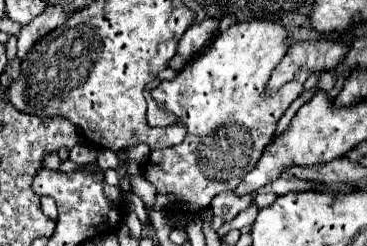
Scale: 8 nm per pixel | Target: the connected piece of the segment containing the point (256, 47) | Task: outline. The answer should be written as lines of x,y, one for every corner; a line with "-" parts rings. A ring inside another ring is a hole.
253,20
253,22
233,24
227,30
219,32
219,36
215,38
215,42
209,46
205,54
189,62
173,80
165,80
159,84
159,88
153,90
153,98
157,100
157,106
177,116
179,124
187,128
187,136
177,146
151,150
143,176
157,188
157,194
179,196
175,204
181,212
197,214
209,208
213,196
217,196
219,192
235,190
239,182
245,178
245,174
249,174
255,168
265,146
273,140
279,118
285,114
289,104
303,92
303,82
309,78
309,74
299,74
299,78
287,82
287,86
283,86
279,94
271,96
265,92
273,66
279,64
281,54
285,54
287,50
285,44
287,44
287,34
283,26
275,22

